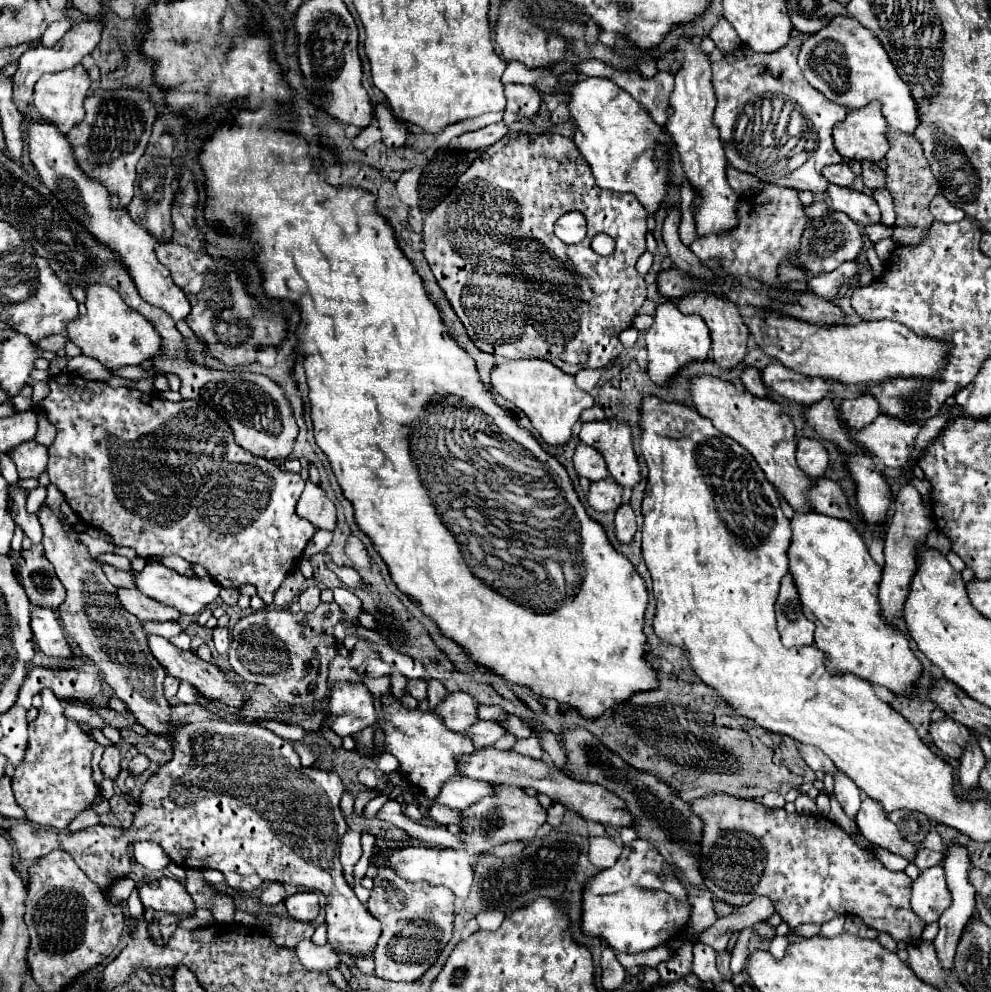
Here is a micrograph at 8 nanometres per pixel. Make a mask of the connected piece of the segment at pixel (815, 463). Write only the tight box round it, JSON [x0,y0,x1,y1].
[797,439,827,477]

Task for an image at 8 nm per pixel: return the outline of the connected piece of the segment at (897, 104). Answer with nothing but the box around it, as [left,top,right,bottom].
[799,17,919,133]

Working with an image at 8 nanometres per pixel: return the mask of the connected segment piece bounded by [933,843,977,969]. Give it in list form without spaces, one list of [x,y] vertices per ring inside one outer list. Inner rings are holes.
[[[951,843],[947,847],[947,855],[943,857],[943,869],[947,871],[947,887],[953,895],[953,903],[949,909],[945,909],[945,913],[939,917],[939,933],[935,937],[935,949],[937,949],[937,955],[941,959],[941,965],[947,967],[947,969],[953,969],[953,957],[955,957],[955,949],[957,949],[957,943],[959,943],[959,937],[963,933],[963,927],[965,923],[969,921],[969,917],[973,915],[975,911],[975,887],[971,885],[969,881],[969,869],[973,867],[971,863],[971,855],[967,851],[967,847],[959,845],[959,843]]]

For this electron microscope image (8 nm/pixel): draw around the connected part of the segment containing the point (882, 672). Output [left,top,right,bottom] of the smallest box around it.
[787,511,921,695]

